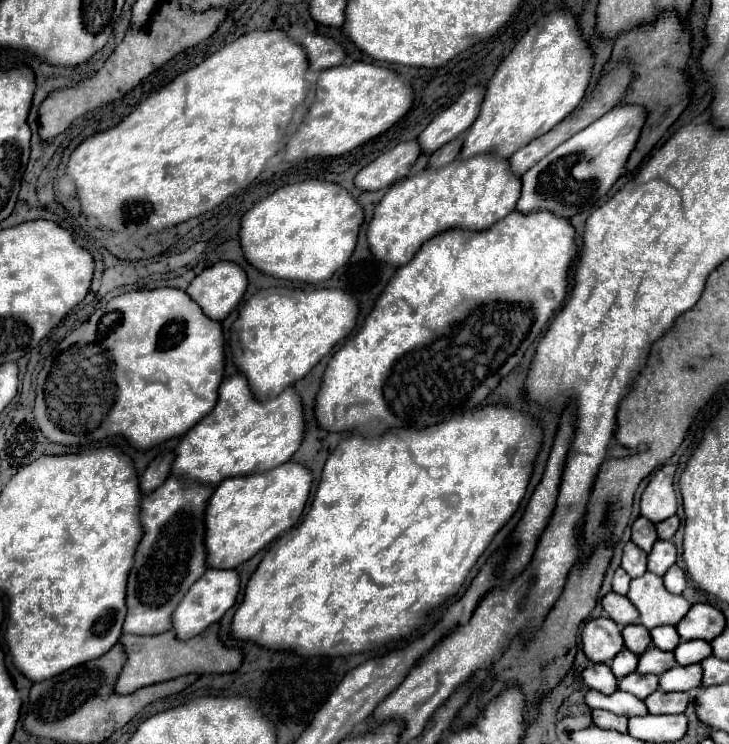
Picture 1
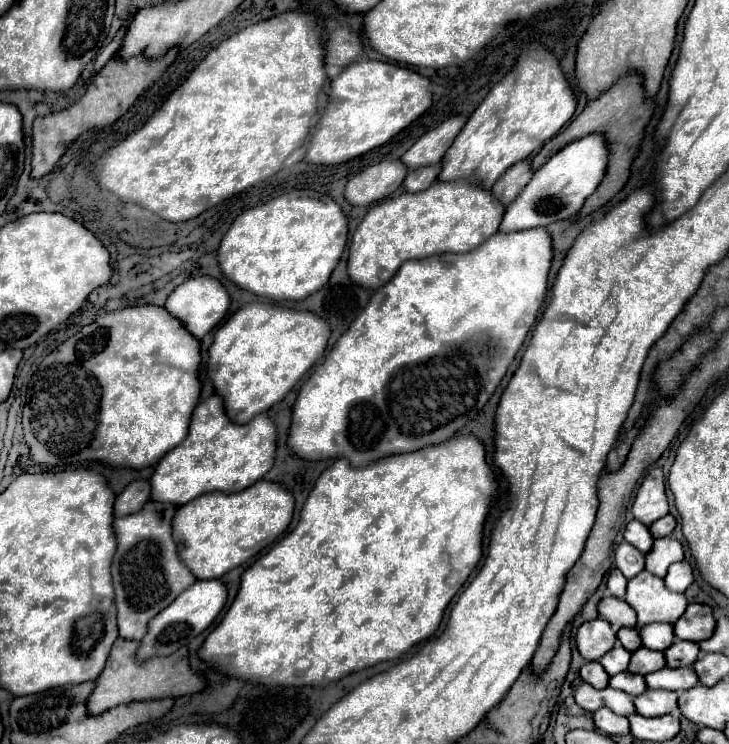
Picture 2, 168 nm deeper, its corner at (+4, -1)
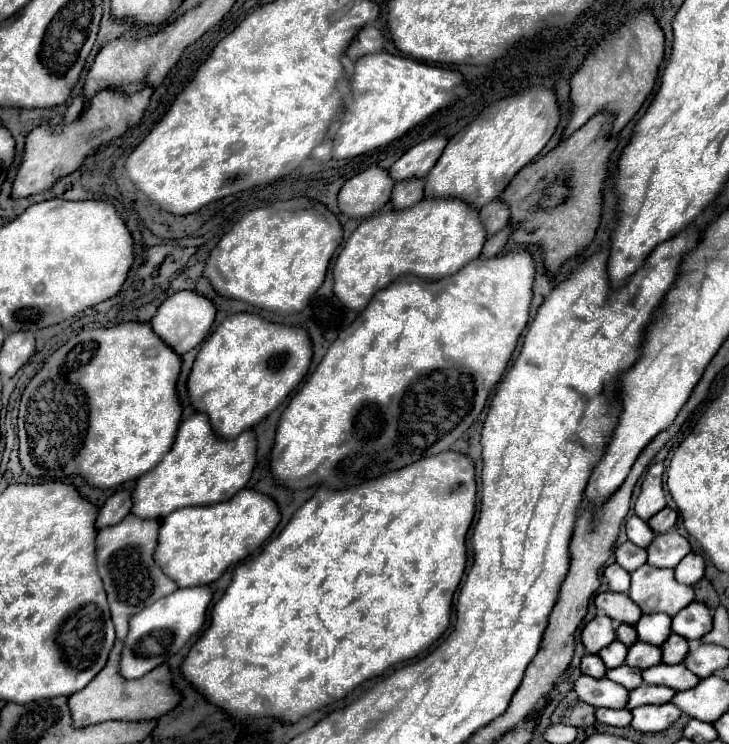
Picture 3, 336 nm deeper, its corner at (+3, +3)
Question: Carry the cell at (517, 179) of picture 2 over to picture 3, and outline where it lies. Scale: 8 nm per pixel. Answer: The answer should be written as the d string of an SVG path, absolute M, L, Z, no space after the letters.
M494 198L492 202L488 202L488 206L482 206L480 218L482 218L488 234L496 234L498 230L502 230L508 224L508 206L504 206L504 202L500 202L500 198Z

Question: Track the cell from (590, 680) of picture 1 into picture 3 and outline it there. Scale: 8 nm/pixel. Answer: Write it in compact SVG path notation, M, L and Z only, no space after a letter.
M586 654L582 658L582 674L592 676L592 678L604 678L606 676L606 666L598 654Z

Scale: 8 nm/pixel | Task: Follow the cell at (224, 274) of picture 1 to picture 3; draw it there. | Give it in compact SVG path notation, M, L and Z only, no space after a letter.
M182 290L182 292L172 294L170 298L166 298L160 304L160 308L158 308L156 316L150 320L150 324L152 324L154 332L174 348L176 354L184 354L206 338L206 334L210 332L210 326L214 324L214 318L216 318L216 306L212 300L208 300L206 296L202 296L194 290Z

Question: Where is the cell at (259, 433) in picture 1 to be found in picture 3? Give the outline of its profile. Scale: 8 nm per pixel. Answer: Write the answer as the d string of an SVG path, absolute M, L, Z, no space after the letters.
M192 414L180 424L176 442L164 460L148 474L140 476L132 494L132 514L140 518L164 518L186 506L208 506L232 498L242 490L256 466L256 434L244 430L234 440L216 436L206 414Z

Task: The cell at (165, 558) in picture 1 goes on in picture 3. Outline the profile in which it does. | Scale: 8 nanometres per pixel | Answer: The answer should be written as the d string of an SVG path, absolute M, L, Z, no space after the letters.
M128 514L124 522L108 526L108 530L100 530L96 536L98 572L104 580L112 622L116 626L116 636L120 640L128 636L128 622L134 614L178 590L178 584L172 578L168 578L154 560L158 546L158 524L158 520L136 518L134 514Z

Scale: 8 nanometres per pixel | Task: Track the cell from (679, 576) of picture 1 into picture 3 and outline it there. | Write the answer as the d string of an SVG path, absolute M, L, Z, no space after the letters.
M688 554L676 568L676 582L680 584L696 584L704 576L704 558L700 554Z

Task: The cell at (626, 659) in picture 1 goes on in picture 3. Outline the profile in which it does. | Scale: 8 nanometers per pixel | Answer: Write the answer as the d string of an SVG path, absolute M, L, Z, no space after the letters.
M614 640L610 646L606 646L604 650L598 652L598 656L604 660L606 668L616 668L616 666L624 664L626 654L628 654L628 648L620 640Z

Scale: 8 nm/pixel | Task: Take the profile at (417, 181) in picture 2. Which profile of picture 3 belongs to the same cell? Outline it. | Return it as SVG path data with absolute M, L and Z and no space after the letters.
M408 178L394 186L392 190L392 204L394 208L410 208L424 198L424 180Z

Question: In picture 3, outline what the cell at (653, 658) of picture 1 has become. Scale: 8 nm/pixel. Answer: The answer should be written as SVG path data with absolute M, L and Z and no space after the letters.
M638 640L628 648L628 656L626 656L628 666L636 666L640 670L646 670L646 668L656 666L660 662L662 662L662 650L652 644L644 644Z

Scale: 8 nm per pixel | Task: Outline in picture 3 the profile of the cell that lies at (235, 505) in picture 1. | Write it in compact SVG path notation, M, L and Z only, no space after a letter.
M248 488L220 504L180 508L162 520L156 562L180 588L212 584L232 564L260 548L272 536L278 522L278 504L270 496Z

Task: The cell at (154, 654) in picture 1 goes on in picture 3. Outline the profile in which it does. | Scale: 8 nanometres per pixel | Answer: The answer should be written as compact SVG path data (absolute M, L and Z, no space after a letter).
M116 640L104 670L100 670L100 674L84 690L80 690L80 694L70 696L68 704L72 708L74 726L80 728L80 726L106 722L106 720L144 720L144 718L150 720L170 712L182 700L182 694L174 688L174 676L166 662L160 664L156 670L144 674L144 678L138 678L138 680L120 678L122 648L124 648L124 642Z

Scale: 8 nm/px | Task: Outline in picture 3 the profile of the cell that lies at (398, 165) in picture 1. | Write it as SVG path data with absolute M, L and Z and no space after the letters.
M368 168L342 186L338 206L350 218L368 218L386 206L392 188L394 180L388 170Z

